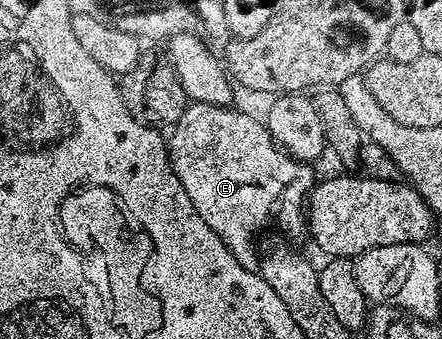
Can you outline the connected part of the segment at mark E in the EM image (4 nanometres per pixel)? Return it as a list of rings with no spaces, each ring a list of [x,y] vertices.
[[[187,103],[184,114],[180,114],[178,123],[173,125],[168,136],[170,165],[176,178],[192,198],[196,214],[216,230],[216,234],[232,250],[236,262],[245,268],[257,269],[260,264],[260,248],[254,245],[258,231],[270,220],[270,215],[278,208],[278,228],[290,236],[303,235],[307,227],[304,205],[307,203],[311,188],[316,183],[316,175],[309,163],[295,160],[282,147],[271,141],[270,132],[261,119],[249,116],[246,112],[237,112],[234,106],[221,104]]]

